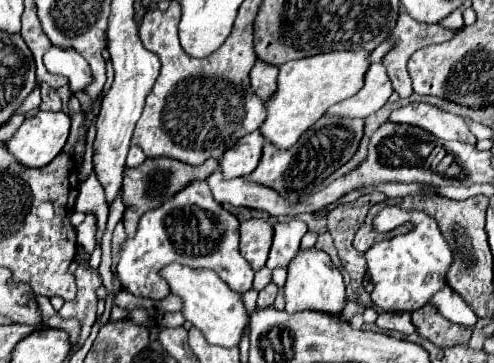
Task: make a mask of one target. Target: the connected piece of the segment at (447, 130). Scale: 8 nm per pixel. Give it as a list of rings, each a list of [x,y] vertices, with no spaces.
[[[417,104],[417,108],[413,106],[399,108],[391,114],[391,122],[419,126],[443,140],[461,140],[465,144],[477,144],[477,138],[471,134],[463,118],[443,112],[431,104]]]

